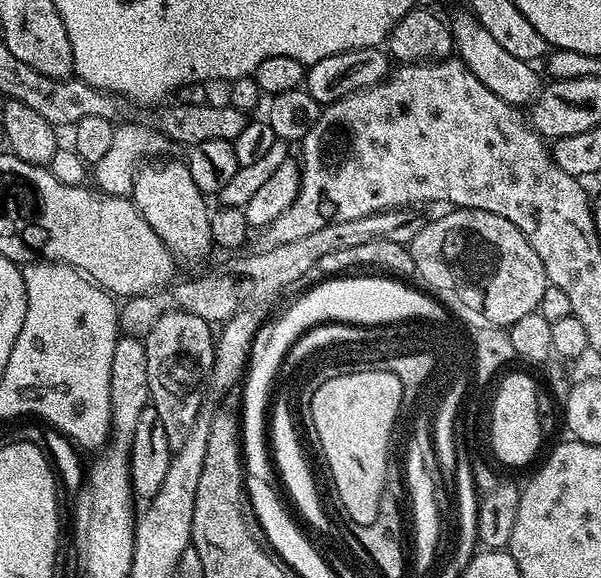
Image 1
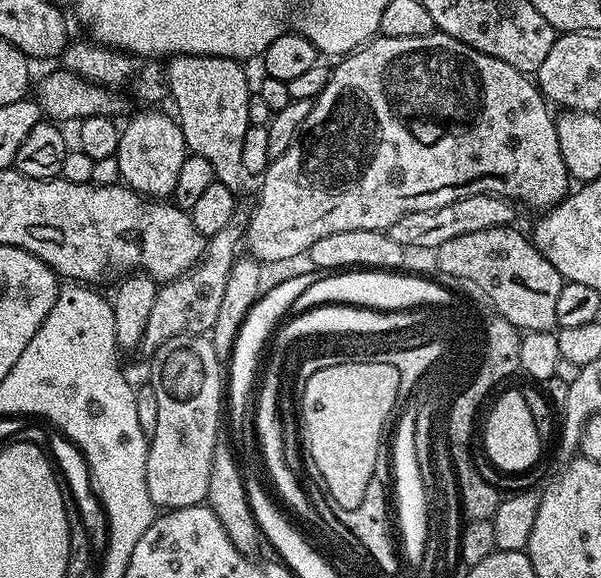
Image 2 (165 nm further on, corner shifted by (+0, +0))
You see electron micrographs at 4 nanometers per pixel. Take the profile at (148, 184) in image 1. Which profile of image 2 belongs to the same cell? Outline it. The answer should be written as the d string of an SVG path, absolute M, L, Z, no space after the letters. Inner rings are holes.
M144 110L137 116L132 116L128 120L128 125L120 128L120 141L116 151L116 171L119 179L133 192L140 193L141 197L148 198L168 198L171 197L174 186L178 182L178 174L182 171L182 162L190 154L184 135L180 129L179 123L171 115L160 110Z

